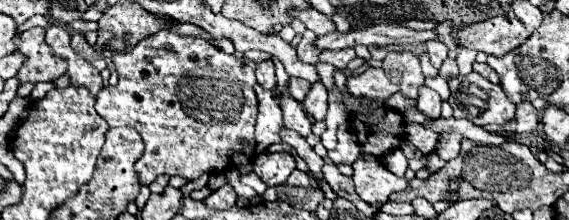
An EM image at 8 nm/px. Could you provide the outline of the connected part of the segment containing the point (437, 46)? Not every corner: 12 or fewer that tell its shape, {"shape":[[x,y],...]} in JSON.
{"shape":[[427,41],[427,53],[431,65],[439,69],[447,57],[445,43]]}

